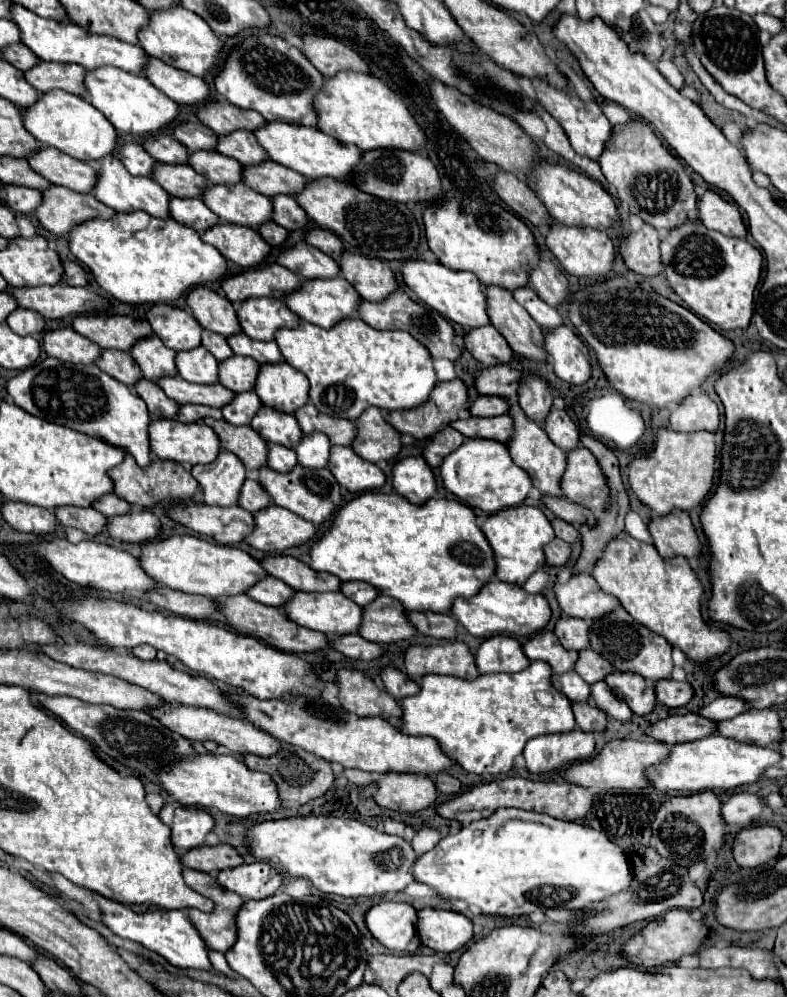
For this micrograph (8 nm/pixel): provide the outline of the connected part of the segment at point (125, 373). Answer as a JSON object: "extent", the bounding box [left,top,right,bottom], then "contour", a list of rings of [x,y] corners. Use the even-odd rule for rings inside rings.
{"extent":[98,349,142,387],"contour":[[[106,349],[98,359],[98,367],[128,387],[134,387],[138,379],[142,379],[142,371],[130,353],[118,353],[114,349]]]}

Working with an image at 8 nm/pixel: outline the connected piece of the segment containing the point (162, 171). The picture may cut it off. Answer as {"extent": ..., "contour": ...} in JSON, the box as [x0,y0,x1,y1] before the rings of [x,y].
{"extent":[154,163,206,197],"contour":[[[158,163],[158,169],[154,169],[154,181],[172,197],[202,197],[206,191],[206,177],[196,173],[190,165]]]}

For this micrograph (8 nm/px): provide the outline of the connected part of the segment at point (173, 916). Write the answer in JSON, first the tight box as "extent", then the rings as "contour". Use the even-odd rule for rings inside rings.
{"extent":[92,893,214,971],"contour":[[[92,893],[92,897],[96,899],[96,903],[100,907],[102,923],[112,933],[142,943],[144,947],[148,947],[150,951],[156,951],[158,955],[162,955],[166,961],[170,961],[172,965],[176,965],[180,969],[208,969],[208,971],[214,971],[210,961],[208,961],[208,949],[206,949],[204,941],[200,939],[198,931],[194,929],[194,925],[190,923],[190,919],[186,917],[184,911],[180,911],[180,909],[168,911],[168,909],[158,909],[156,907],[156,909],[150,909],[150,911],[144,911],[144,913],[136,913],[130,907],[126,907],[118,901],[106,899],[98,893]]]}

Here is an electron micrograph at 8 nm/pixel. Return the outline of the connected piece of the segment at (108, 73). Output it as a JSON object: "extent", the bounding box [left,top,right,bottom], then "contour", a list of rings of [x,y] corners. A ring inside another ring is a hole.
{"extent":[84,67,180,135],"contour":[[[106,67],[88,71],[84,83],[88,89],[90,103],[108,117],[116,131],[124,131],[130,135],[154,135],[162,131],[166,125],[174,123],[180,115],[180,107],[160,89],[156,89],[146,77],[134,77],[126,71]]]}

